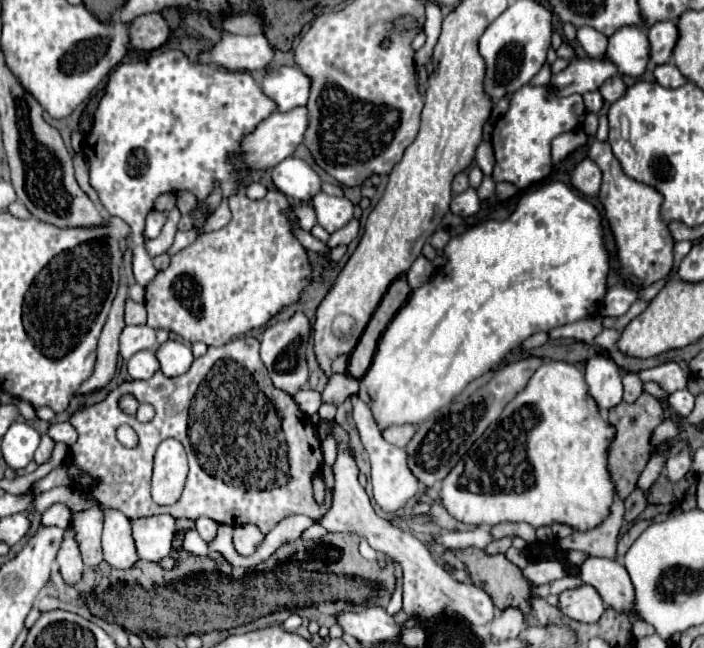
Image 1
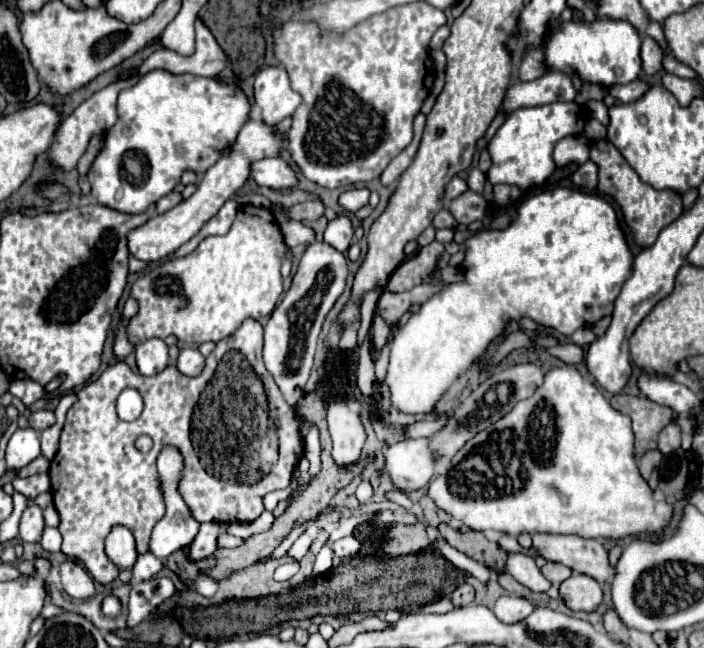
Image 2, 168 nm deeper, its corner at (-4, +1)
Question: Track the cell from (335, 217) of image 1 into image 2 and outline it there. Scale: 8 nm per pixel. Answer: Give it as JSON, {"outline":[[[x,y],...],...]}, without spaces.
{"outline":[[[338,214],[334,220],[328,222],[326,230],[324,230],[324,242],[328,242],[330,246],[334,246],[340,252],[346,252],[350,242],[352,242],[352,220],[346,214]]]}

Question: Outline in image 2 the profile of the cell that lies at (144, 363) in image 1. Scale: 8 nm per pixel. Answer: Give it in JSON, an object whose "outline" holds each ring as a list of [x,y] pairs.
{"outline":[[[150,338],[136,346],[136,364],[142,376],[154,376],[168,366],[168,346],[160,338]]]}

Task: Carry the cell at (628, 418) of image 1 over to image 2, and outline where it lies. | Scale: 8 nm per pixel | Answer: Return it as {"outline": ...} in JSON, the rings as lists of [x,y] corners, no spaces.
{"outline":[[[616,394],[610,402],[612,402],[612,408],[616,408],[622,414],[628,414],[632,420],[632,430],[636,436],[636,442],[634,442],[636,458],[642,458],[648,450],[656,448],[660,430],[668,426],[674,416],[670,408],[660,406],[648,398]]]}

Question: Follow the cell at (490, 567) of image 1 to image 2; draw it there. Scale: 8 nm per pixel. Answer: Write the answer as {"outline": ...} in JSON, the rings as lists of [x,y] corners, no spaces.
{"outline":[[[440,524],[438,530],[440,530],[442,538],[450,546],[454,546],[458,552],[464,552],[466,556],[484,564],[494,574],[504,572],[504,564],[506,564],[508,554],[496,542],[490,542],[482,532],[466,532],[464,534],[464,532],[450,528],[448,524]]]}

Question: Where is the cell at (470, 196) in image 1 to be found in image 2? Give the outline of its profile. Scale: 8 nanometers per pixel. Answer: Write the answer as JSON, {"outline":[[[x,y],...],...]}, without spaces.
{"outline":[[[466,190],[464,194],[460,194],[458,198],[454,198],[450,202],[450,212],[452,216],[460,222],[460,224],[470,224],[474,220],[484,218],[486,212],[486,200],[482,194]]]}

